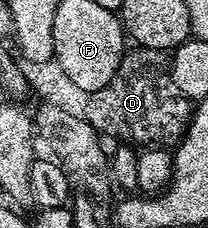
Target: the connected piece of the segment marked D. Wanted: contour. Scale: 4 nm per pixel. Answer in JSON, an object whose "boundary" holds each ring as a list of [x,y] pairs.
{"boundary":[[[153,50],[127,51],[114,80],[89,97],[85,119],[99,134],[106,132],[118,142],[173,149],[182,143],[192,119],[192,101],[172,82],[167,57]]]}

